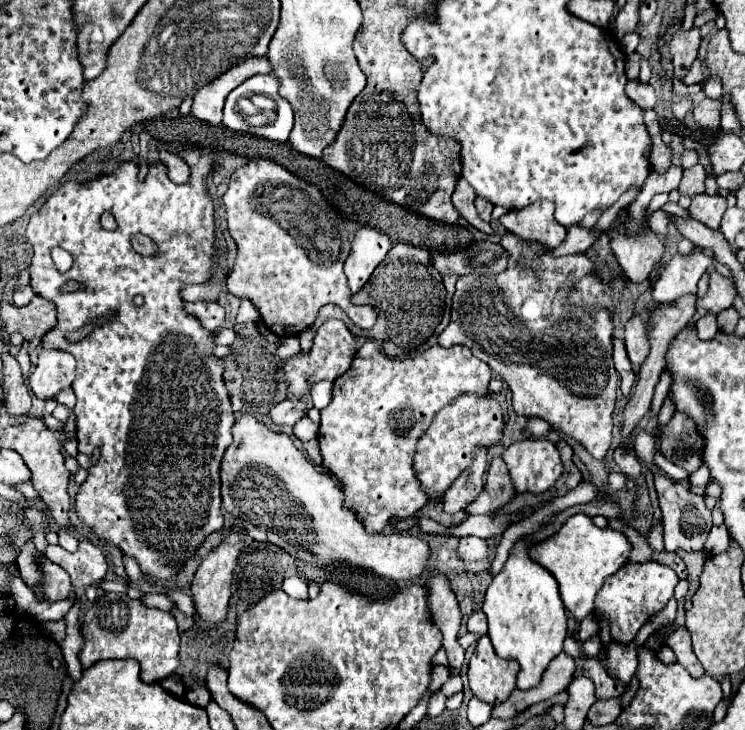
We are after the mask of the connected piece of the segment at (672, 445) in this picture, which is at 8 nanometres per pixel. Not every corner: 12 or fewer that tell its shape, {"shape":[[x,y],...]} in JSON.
{"shape":[[675,414],[659,448],[689,474],[701,466],[703,438]]}

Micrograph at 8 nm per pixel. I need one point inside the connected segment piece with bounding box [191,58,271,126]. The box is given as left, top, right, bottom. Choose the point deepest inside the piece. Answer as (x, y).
(208, 103)

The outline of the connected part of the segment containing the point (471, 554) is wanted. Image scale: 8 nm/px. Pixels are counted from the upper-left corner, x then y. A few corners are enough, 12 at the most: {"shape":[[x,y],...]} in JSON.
{"shape":[[465,536],[459,542],[459,558],[481,562],[489,544],[479,536]]}

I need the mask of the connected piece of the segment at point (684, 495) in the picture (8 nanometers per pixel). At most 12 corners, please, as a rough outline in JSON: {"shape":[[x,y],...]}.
{"shape":[[655,474],[665,550],[699,552],[711,512],[703,496]]}

